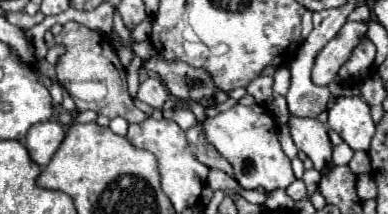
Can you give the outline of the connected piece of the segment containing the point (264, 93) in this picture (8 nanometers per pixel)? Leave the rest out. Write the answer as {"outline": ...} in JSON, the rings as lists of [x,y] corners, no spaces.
{"outline":[[[258,76],[256,80],[252,80],[248,84],[246,90],[256,98],[258,104],[262,104],[262,106],[270,106],[272,104],[274,96],[272,96],[272,78],[270,76]]]}

